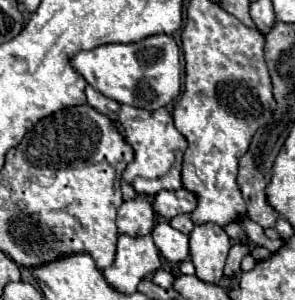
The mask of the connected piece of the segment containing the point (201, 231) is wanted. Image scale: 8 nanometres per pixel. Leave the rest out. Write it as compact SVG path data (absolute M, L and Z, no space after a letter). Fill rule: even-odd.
M202 224L194 228L190 234L190 260L202 282L218 284L222 280L230 246L230 238L220 226Z

